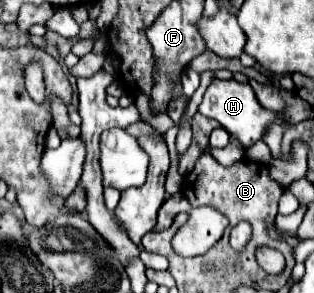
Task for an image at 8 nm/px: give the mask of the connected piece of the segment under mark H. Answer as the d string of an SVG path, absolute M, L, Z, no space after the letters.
M215 78L205 92L199 112L207 118L215 118L229 132L229 136L233 136L243 148L249 148L255 142L259 142L271 124L283 124L279 112L263 108L257 100L253 88L249 84L241 84L237 80L217 80Z

